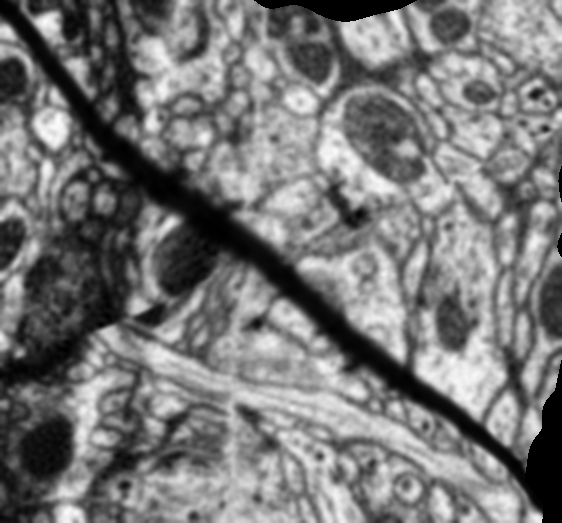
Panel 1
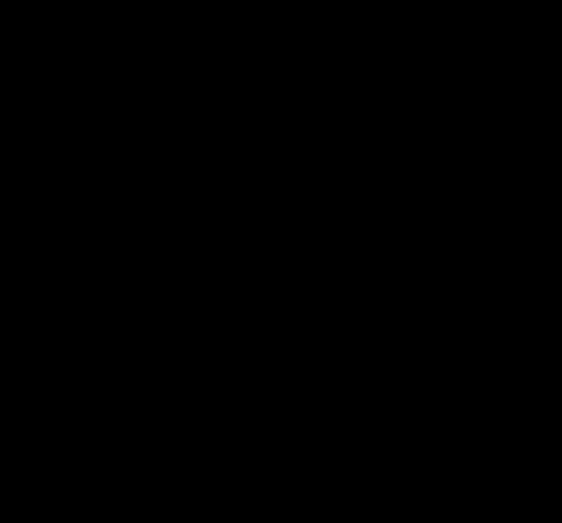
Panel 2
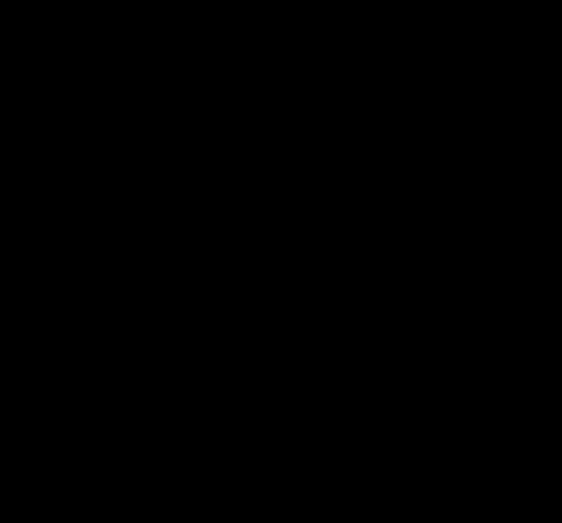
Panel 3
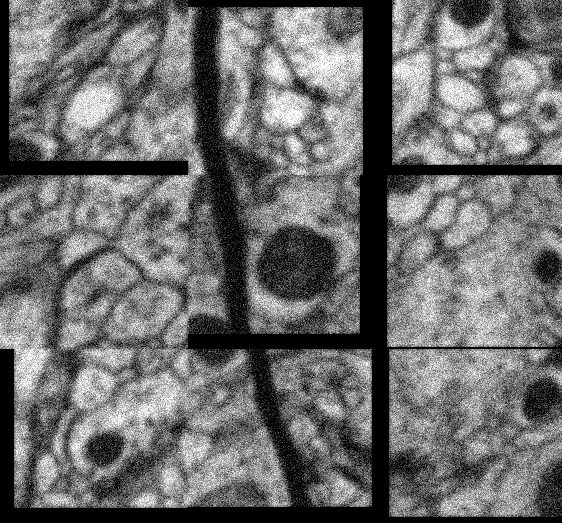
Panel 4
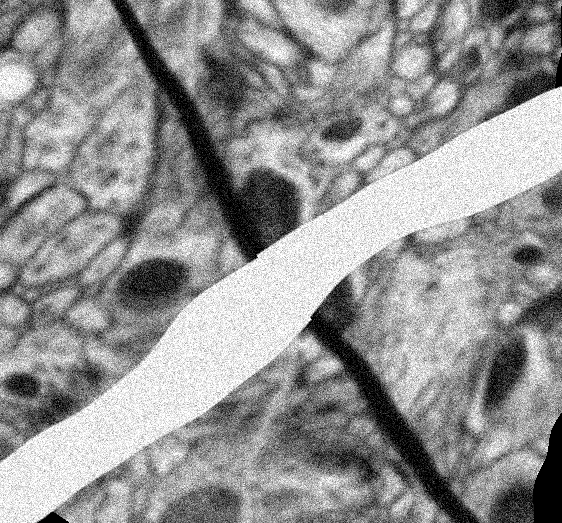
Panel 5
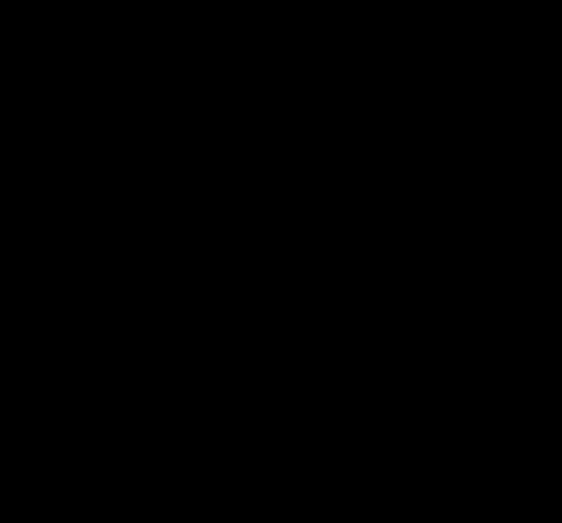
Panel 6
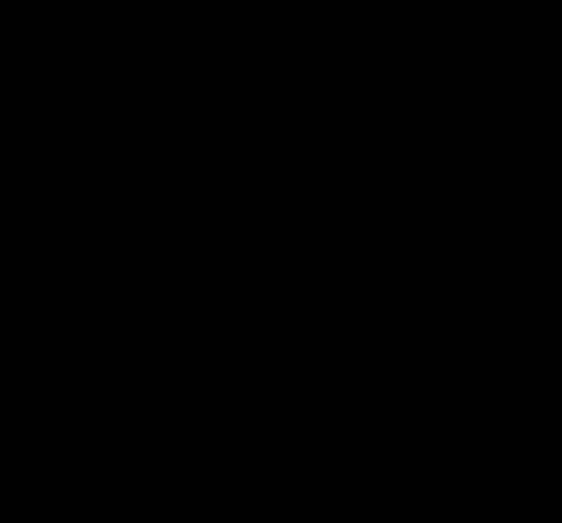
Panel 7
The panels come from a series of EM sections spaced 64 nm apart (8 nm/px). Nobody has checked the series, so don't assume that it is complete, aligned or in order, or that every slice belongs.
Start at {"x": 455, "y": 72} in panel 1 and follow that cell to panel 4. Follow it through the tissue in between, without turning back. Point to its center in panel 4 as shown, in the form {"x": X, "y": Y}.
{"x": 139, "y": 40}

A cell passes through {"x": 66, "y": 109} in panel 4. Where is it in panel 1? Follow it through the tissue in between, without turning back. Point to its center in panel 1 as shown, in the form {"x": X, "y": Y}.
{"x": 477, "y": 133}

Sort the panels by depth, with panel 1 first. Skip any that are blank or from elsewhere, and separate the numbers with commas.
1, 5, 4

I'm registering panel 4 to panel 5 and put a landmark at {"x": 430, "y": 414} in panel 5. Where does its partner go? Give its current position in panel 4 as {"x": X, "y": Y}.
{"x": 464, "y": 404}

